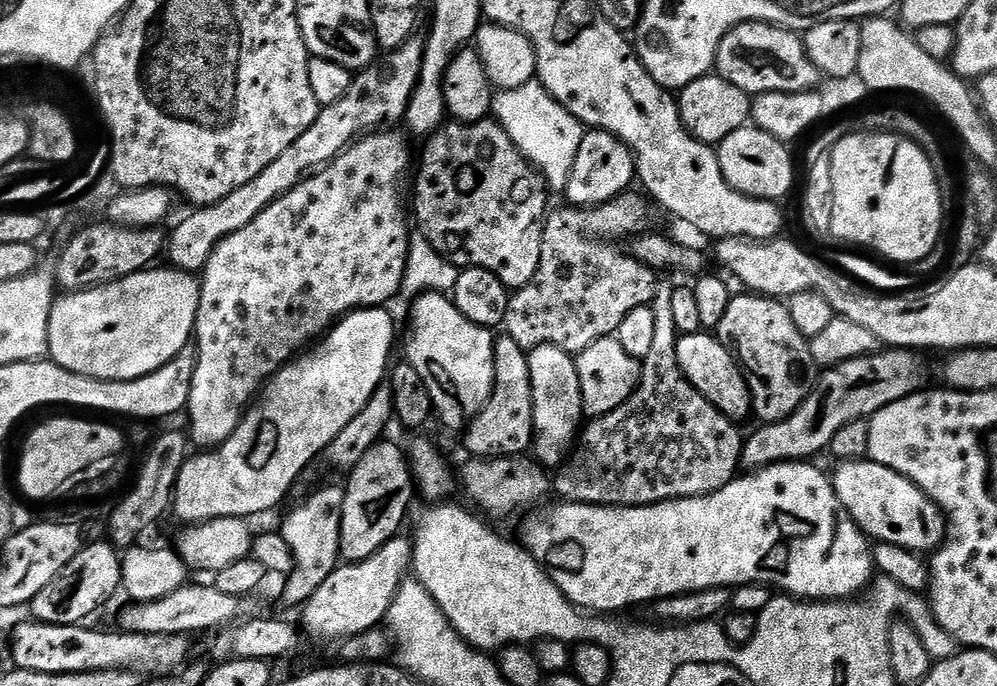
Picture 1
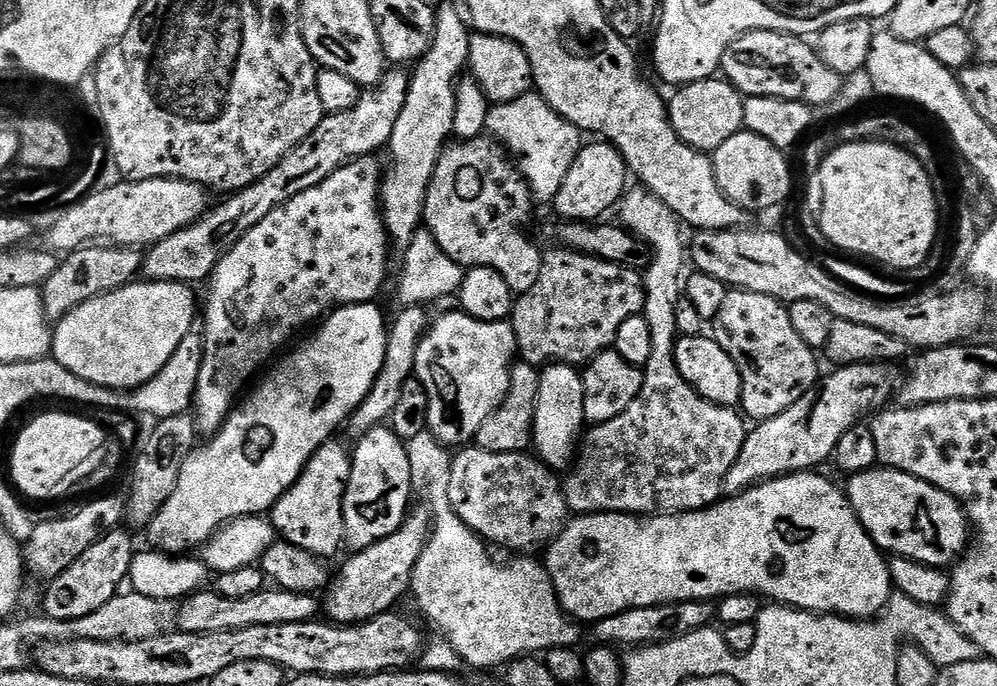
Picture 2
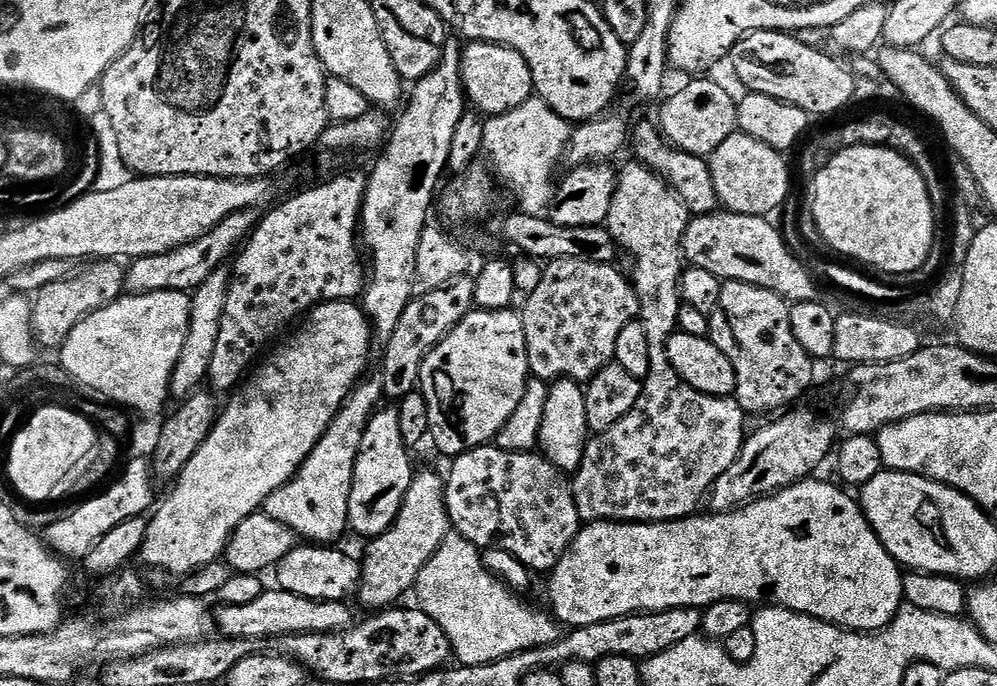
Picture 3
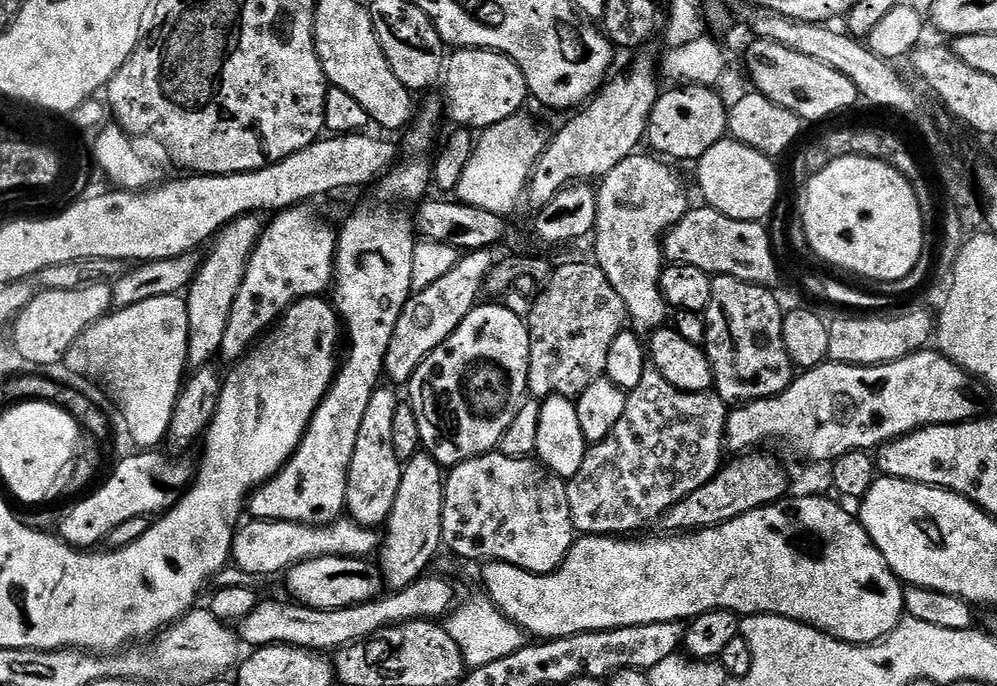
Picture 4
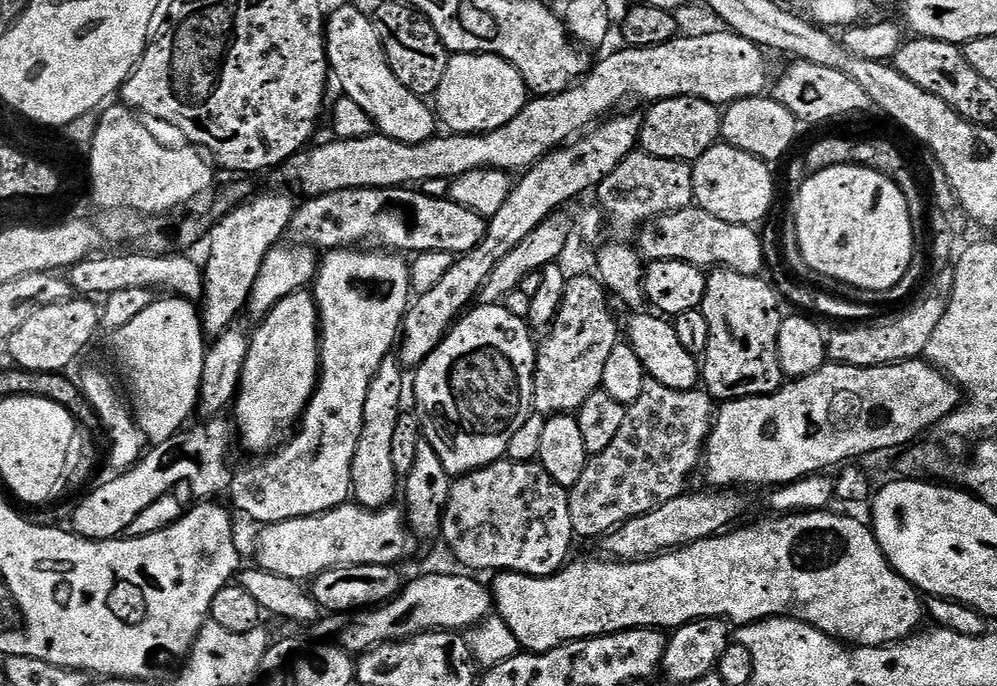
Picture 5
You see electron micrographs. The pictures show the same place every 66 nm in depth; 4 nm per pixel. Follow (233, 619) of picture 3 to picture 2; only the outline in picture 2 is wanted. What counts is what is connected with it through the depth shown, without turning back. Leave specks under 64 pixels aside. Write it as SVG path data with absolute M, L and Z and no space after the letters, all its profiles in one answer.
M276 586L265 587L263 592L255 592L246 598L226 598L219 596L215 590L201 590L193 592L179 605L178 628L182 632L221 632L246 626L272 626L314 620L322 608L321 601L316 599L315 595L307 592L285 592Z

